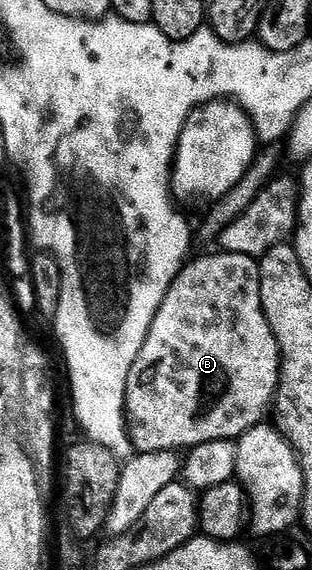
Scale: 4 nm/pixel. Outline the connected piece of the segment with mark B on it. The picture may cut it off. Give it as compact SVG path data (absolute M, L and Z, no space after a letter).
M211 251L208 257L199 257L188 260L180 269L178 277L163 296L159 308L155 310L155 318L151 324L149 335L139 352L139 358L133 363L129 383L127 384L127 407L125 416L129 422L129 436L132 446L139 453L166 453L168 451L187 451L192 447L209 443L211 440L238 439L245 431L254 425L260 424L263 417L268 416L275 400L275 390L279 387L279 367L281 354L279 344L265 319L265 311L261 307L261 275L259 274L259 261L254 257L237 255L226 251Z

